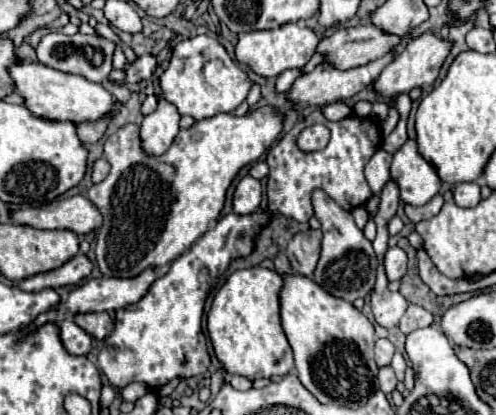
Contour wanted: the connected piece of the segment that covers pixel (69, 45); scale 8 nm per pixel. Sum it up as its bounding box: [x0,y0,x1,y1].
[37,31,115,83]

